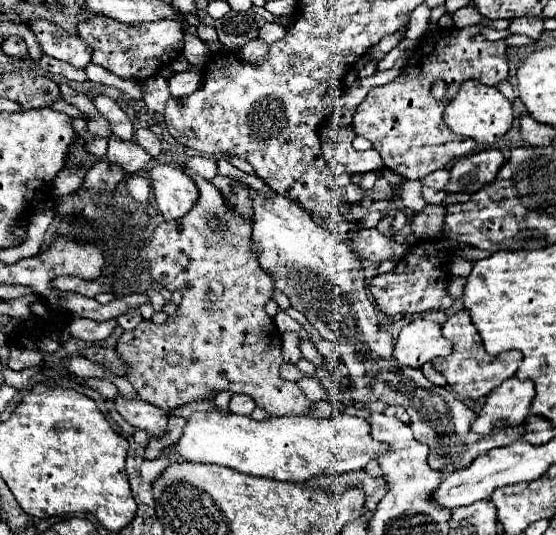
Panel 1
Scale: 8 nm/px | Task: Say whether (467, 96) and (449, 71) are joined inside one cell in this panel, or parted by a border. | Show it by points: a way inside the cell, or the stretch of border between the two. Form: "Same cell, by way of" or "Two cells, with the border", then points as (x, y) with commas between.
Two cells, with the border (459, 135), (449, 130), (449, 127), (443, 120), (443, 114), (447, 104), (457, 95), (463, 82), (478, 80), (486, 85), (497, 86)

